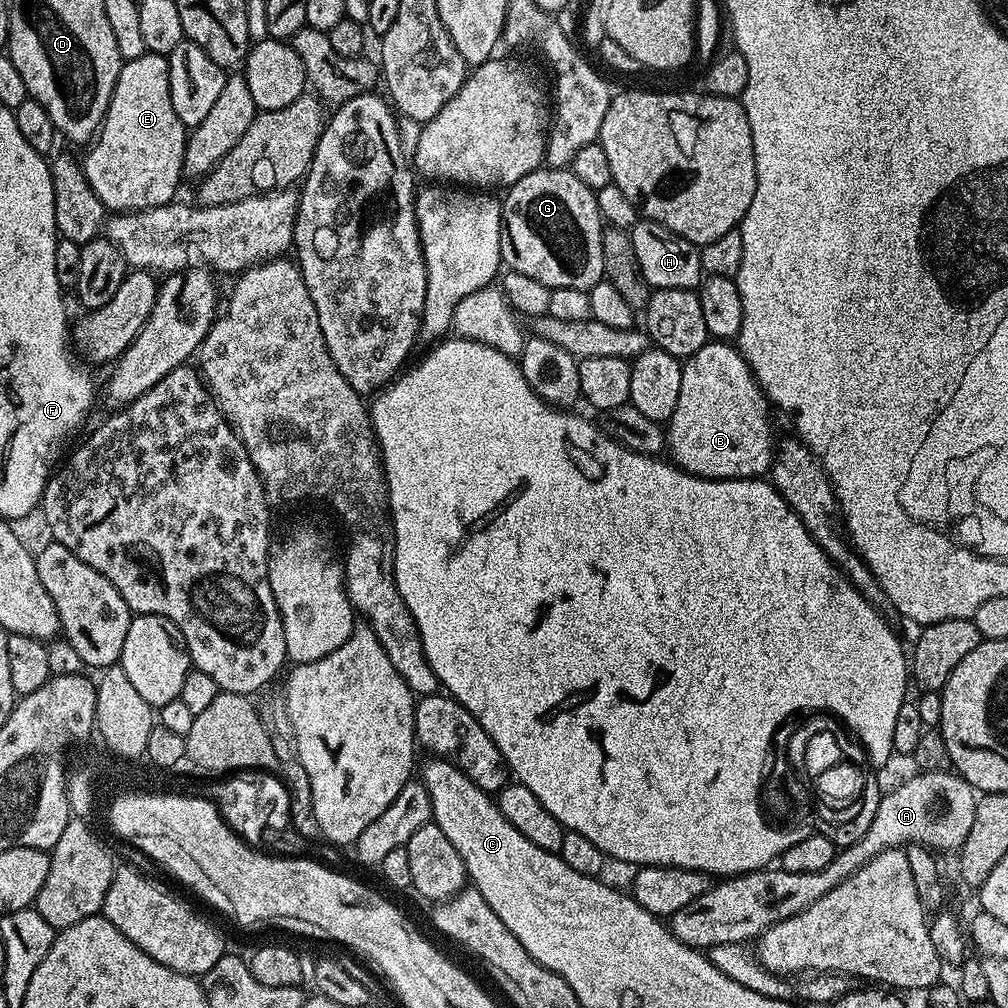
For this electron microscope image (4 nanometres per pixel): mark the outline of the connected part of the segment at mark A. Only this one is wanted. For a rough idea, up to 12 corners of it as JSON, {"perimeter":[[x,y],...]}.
{"perimeter":[[952,770],[881,795],[826,870],[721,879],[671,916],[701,950],[743,945],[886,850],[955,853],[977,793]]}

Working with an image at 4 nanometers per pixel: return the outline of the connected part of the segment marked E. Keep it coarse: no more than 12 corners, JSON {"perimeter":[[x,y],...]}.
{"perimeter":[[167,55],[123,61],[86,182],[112,214],[177,199]]}

